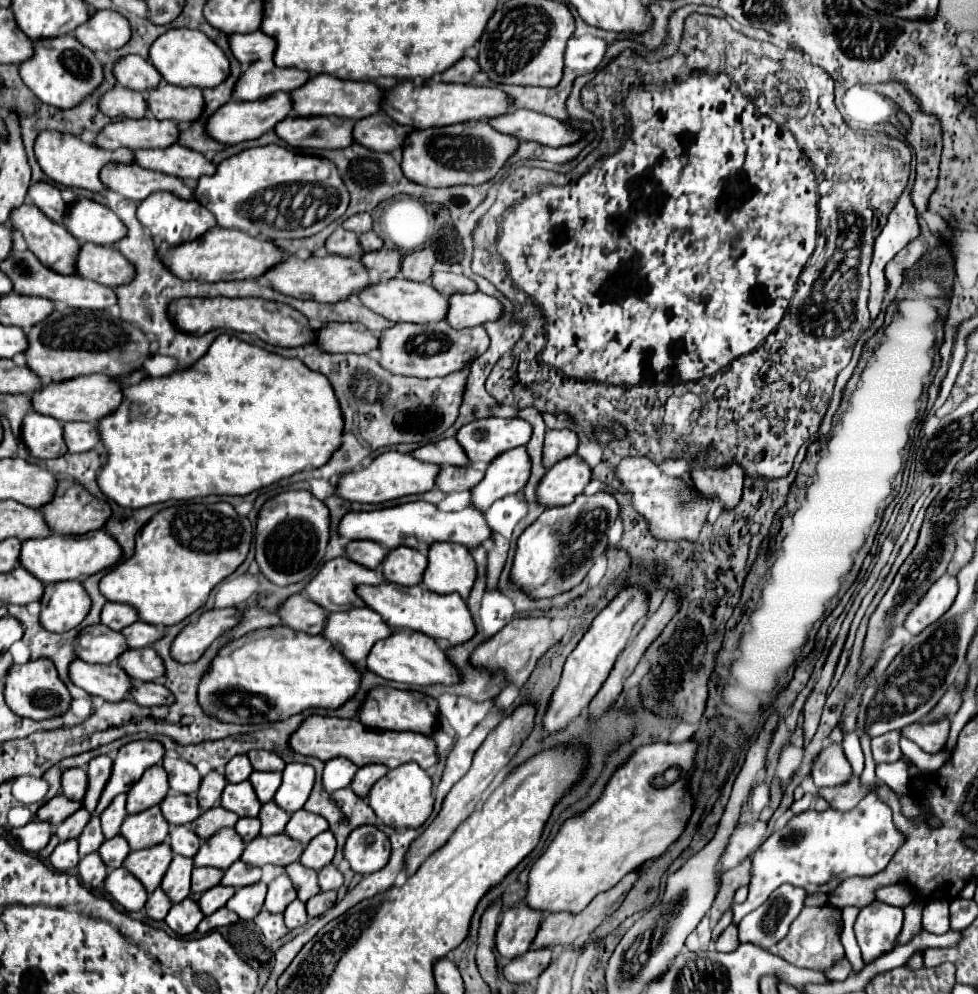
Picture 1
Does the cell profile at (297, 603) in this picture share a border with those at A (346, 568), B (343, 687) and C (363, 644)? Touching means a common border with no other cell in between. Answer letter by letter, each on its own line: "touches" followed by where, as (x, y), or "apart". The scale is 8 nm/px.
A: touches (315, 602)
B: touches (301, 631)
C: touches (325, 624)

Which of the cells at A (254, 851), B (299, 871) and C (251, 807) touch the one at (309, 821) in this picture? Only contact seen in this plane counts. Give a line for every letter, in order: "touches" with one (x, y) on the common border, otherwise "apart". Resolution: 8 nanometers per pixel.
A: touches (294, 839)
B: apart
C: apart

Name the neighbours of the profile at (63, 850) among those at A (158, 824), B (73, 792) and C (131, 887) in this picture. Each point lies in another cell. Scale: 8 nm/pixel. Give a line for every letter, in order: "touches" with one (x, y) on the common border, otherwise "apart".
A: apart
B: apart
C: apart

